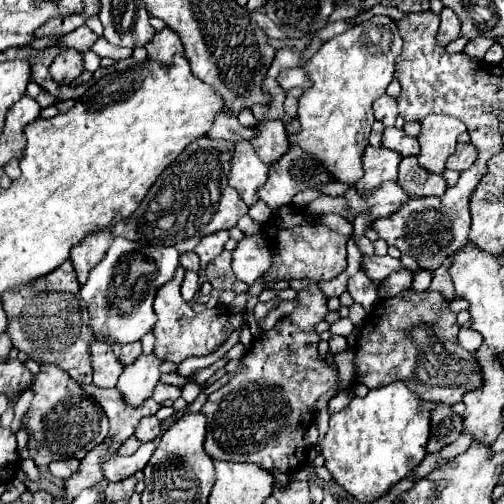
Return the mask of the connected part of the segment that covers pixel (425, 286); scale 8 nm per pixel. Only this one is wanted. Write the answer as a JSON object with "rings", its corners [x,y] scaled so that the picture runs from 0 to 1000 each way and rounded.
{"rings":[[[827,536],[823,548],[819,548],[815,571],[819,571],[819,575],[851,575],[851,563],[855,563],[851,540],[847,540],[847,536]]]}

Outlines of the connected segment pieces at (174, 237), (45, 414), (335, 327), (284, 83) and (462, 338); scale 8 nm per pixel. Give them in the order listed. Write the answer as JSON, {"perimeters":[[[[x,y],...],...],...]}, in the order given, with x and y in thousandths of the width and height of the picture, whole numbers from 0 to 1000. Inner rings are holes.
{"perimeters":[[[[411,270],[387,278],[312,353],[280,409],[252,437],[232,437],[228,448],[220,448],[224,468],[248,468],[276,484],[319,484],[343,488],[355,500],[379,500],[407,468],[470,448],[470,437],[486,429],[494,413],[450,365],[458,310],[462,282]]],[[[109,722],[81,726],[81,738],[65,746],[62,774],[65,794],[42,833],[42,849],[58,861],[54,893],[73,925],[93,925],[105,913],[129,913],[137,905],[165,913],[173,897],[181,897],[212,869],[216,833],[208,813]]],[[[677,631],[673,639],[657,643],[653,655],[657,655],[657,663],[673,663],[673,667],[685,667],[685,671],[688,671],[688,667],[700,659],[700,651],[704,651],[704,647],[700,647],[700,639],[696,639],[692,631]]],[[[573,135],[573,139],[565,139],[565,143],[558,143],[554,151],[550,151],[550,163],[554,163],[554,171],[569,183],[569,179],[577,179],[577,175],[613,175],[613,155],[609,155],[609,147],[605,147],[605,139],[601,135]]],[[[915,651],[915,659],[911,659],[911,683],[915,683],[915,690],[923,690],[927,698],[942,698],[954,687],[954,679],[958,679],[954,663],[946,663],[935,651]]]]}

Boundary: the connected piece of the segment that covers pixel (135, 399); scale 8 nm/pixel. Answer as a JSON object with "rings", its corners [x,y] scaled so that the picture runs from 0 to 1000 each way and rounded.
{"rings":[[[280,702],[272,718],[264,718],[260,726],[248,726],[232,758],[232,774],[240,778],[244,794],[256,806],[276,810],[292,790],[300,790],[304,770],[319,746],[315,722],[319,714],[308,702]]]}

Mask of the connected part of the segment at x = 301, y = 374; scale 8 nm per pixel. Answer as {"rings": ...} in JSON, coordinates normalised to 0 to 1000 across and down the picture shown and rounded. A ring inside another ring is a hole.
{"rings":[[[621,560],[597,579],[589,579],[589,611],[558,631],[538,655],[518,659],[502,687],[478,710],[478,722],[466,746],[431,778],[423,778],[399,817],[411,825],[411,865],[407,865],[407,897],[423,913],[450,913],[450,917],[502,917],[526,933],[554,929],[558,937],[573,937],[593,929],[609,909],[609,885],[601,865],[625,829],[625,798],[633,782],[669,766],[669,734],[661,734],[645,714],[633,710],[629,687],[637,679],[633,663],[621,655],[633,643],[649,615],[649,591]]]}

